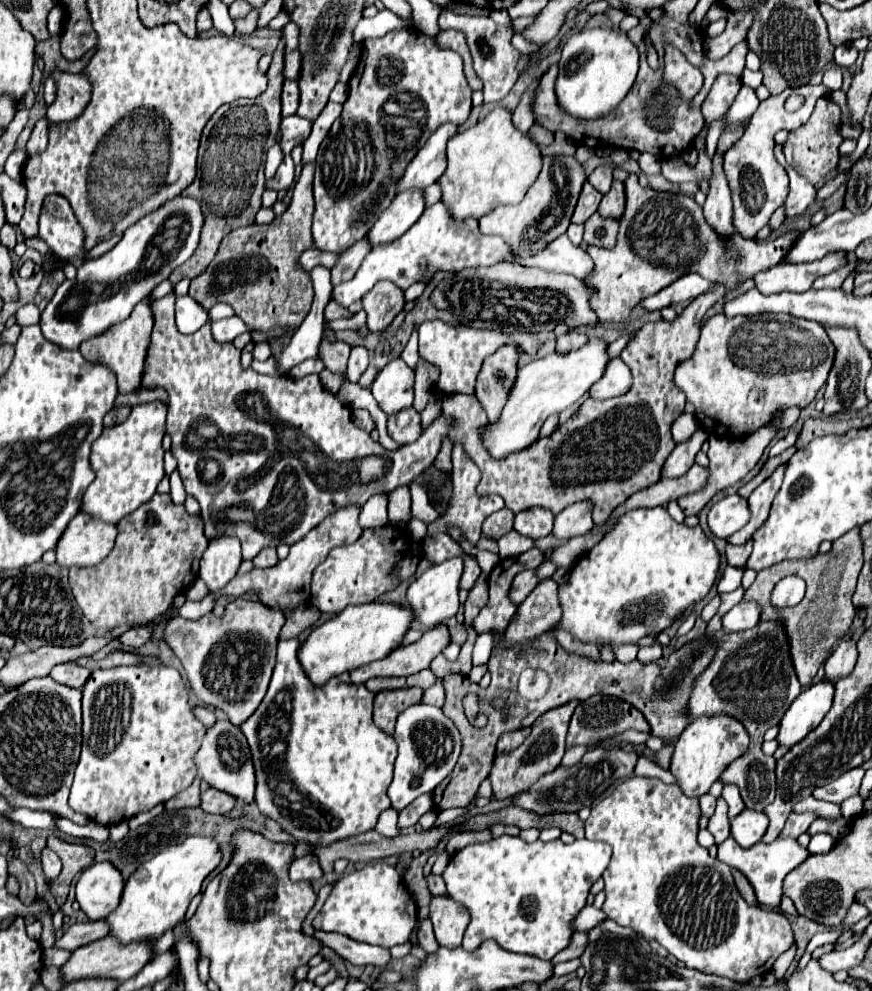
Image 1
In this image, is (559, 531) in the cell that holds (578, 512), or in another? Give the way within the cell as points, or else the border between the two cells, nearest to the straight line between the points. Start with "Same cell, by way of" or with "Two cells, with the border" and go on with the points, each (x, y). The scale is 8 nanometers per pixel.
Same cell, by way of (570, 524)

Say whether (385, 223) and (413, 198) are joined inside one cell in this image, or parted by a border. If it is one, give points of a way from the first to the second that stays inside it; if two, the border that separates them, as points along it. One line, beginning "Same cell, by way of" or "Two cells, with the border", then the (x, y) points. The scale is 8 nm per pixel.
Same cell, by way of (405, 216)

